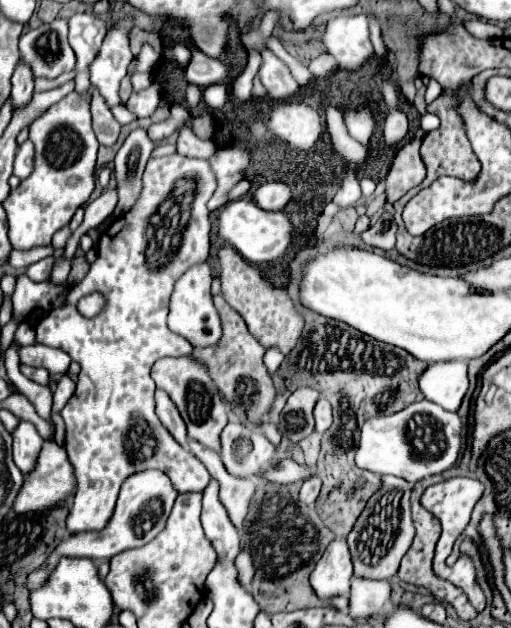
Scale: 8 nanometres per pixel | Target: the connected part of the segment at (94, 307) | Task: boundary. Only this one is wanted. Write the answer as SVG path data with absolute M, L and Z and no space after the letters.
M92 292L88 296L84 296L80 302L78 302L78 310L80 314L84 314L86 318L94 318L98 316L106 306L106 298L102 292Z

